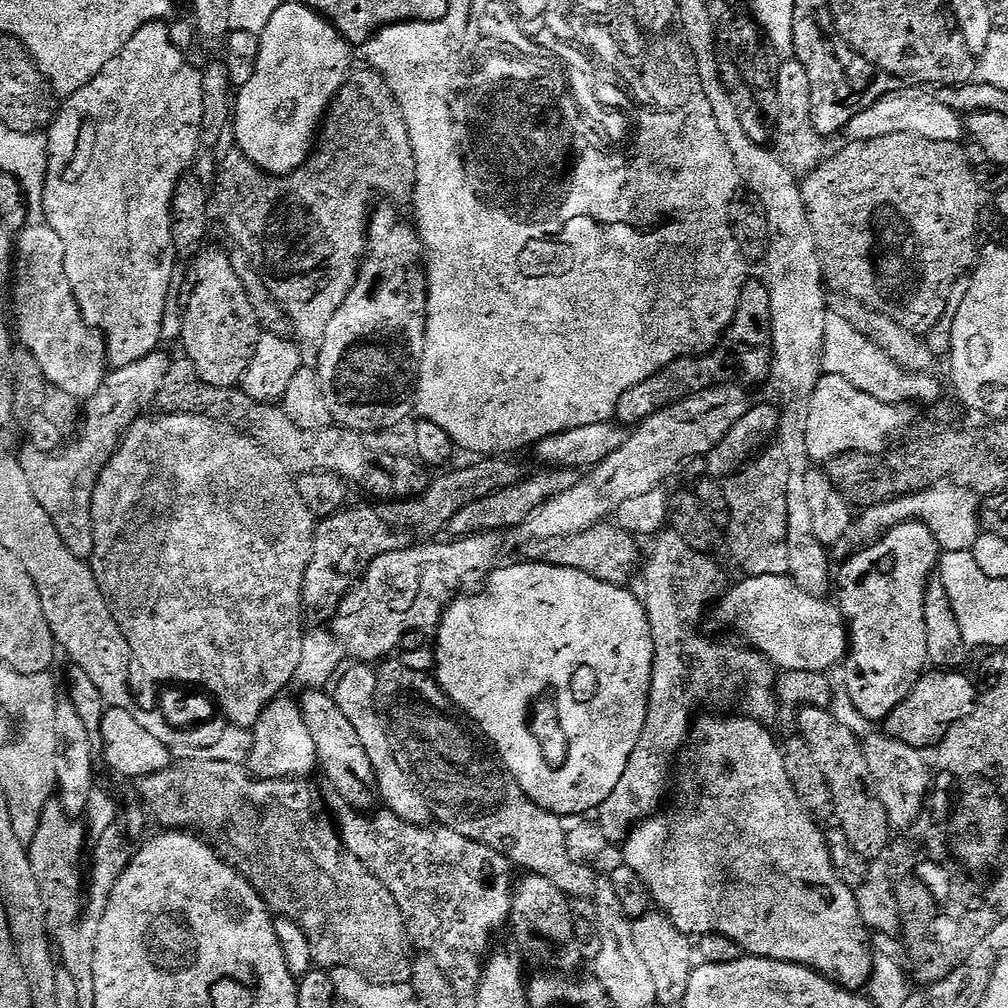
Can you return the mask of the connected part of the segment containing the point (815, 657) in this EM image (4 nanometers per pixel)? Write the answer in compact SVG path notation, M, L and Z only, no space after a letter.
M745 575L741 584L727 589L715 605L716 616L728 628L737 632L745 645L760 652L773 666L784 672L822 672L831 673L831 668L847 657L850 637L846 621L835 603L827 604L824 596L815 596L802 590L786 576Z

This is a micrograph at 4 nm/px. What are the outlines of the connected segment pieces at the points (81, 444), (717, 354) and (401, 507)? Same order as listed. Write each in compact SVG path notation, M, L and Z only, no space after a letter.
M164 350L150 353L146 358L130 366L109 371L102 386L93 396L89 396L82 408L82 423L78 428L78 438L55 452L43 452L39 446L24 448L18 452L18 459L34 498L50 514L54 530L62 542L77 558L87 561L94 550L94 530L92 529L92 495L96 480L112 455L120 447L124 433L145 411L148 403L157 399L164 387L164 379L170 367L170 359Z
M749 279L740 292L740 301L734 318L719 343L711 350L705 350L695 356L678 358L663 374L651 376L646 382L626 390L626 394L622 394L616 407L615 419L625 426L641 424L661 408L684 399L689 390L723 385L724 376L729 376L732 379L729 381L740 386L760 384L772 376L774 353L770 347L771 342L772 315L768 285L763 279Z
M504 454L485 456L477 459L477 464L441 471L437 475L440 477L429 483L422 496L376 506L380 508L348 506L333 516L323 517L316 526L316 541L304 575L303 611L316 620L331 621L344 601L344 595L364 575L374 558L394 550L412 549L416 544L439 537L436 535L447 529L450 518L454 518L458 510L470 506L470 502L478 502L478 498L498 494L498 490L506 490L506 486L514 486L521 480L522 471L512 460L515 459Z

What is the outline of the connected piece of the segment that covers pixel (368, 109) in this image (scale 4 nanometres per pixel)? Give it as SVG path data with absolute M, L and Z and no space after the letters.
M371 66L357 67L349 71L348 78L341 88L336 92L336 96L328 106L326 115L322 120L322 127L314 141L314 147L308 157L308 161L302 167L288 172L284 176L273 176L271 172L263 172L258 165L250 162L244 157L244 153L239 150L232 150L232 153L224 160L224 169L220 172L220 177L216 180L216 194L214 190L214 200L220 203L220 208L224 211L224 228L232 235L232 244L241 248L250 259L256 271L264 277L264 284L272 299L280 305L285 317L290 321L290 328L293 328L299 339L319 341L324 335L326 326L330 326L330 318L346 302L350 290L356 284L356 276L360 273L361 263L366 255L366 245L368 243L368 221L374 205L377 203L376 195L385 192L388 196L393 196L396 200L407 201L416 190L416 159L414 150L410 142L410 130L406 126L406 118L402 114L400 104L396 101L396 95L390 90L387 80Z

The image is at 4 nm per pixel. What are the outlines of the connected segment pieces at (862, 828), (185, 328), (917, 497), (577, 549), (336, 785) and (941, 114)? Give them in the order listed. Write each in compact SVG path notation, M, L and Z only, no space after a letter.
M800 708L799 735L803 736L806 746L810 746L810 754L814 754L814 762L818 762L822 778L826 778L826 786L832 795L835 823L846 834L852 849L866 858L883 857L890 844L890 825L886 810L870 791L861 737L856 737L838 717L830 713L828 708Z
M205 247L187 268L184 288L188 297L184 300L184 317L180 320L183 355L196 367L202 382L219 388L235 388L243 381L262 335L256 311L227 251Z
M948 486L903 496L890 501L889 504L865 508L853 519L843 538L834 545L835 555L837 552L840 558L847 557L861 546L879 540L896 524L906 524L909 520L919 520L920 523L926 525L943 551L971 550L980 533L979 501L979 497L964 489Z
M615 522L595 524L588 530L582 530L569 536L542 538L541 540L532 538L527 542L529 544L525 546L523 556L525 561L573 568L599 580L605 580L608 584L627 585L633 579L632 571L637 571L642 560L640 548L636 545L639 544L637 537L622 530Z
M310 688L303 695L304 697L299 697L298 703L302 710L302 718L306 718L306 730L310 730L310 738L314 738L319 771L321 773L324 771L325 778L332 783L333 790L348 803L349 809L368 810L364 808L370 807L372 803L377 803L378 800L376 771L374 766L370 766L370 757L367 756L362 741L358 739L354 726L346 719L346 714L342 714L342 706L338 706L335 695L331 691Z
M904 86L862 110L862 114L854 114L846 129L849 141L886 138L886 134L914 134L930 138L932 142L960 142L965 139L966 124L961 113L950 106L942 106L931 91L920 86Z

